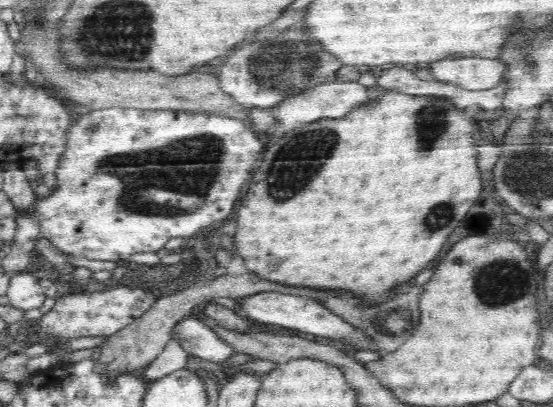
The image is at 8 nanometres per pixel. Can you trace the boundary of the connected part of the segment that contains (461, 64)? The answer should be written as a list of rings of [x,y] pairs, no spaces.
[[[460,57],[442,59],[430,65],[432,75],[444,83],[454,83],[468,91],[482,91],[497,86],[504,77],[506,65],[498,59],[480,57]]]

